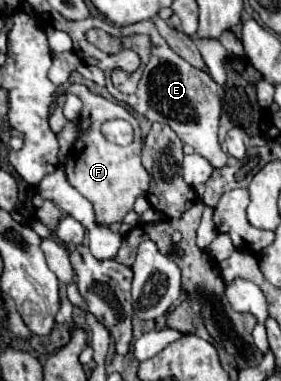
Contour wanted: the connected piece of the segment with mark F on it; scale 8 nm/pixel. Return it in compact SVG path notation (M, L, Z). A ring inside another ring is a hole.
M69 83L65 85L65 93L67 95L77 95L83 101L83 111L79 115L79 139L75 141L71 153L67 155L65 161L65 171L67 171L67 179L71 183L71 187L75 187L95 209L95 221L99 225L113 225L113 223L121 223L123 217L133 209L133 203L137 197L145 195L149 189L149 175L141 165L141 129L137 119L117 101L105 99L103 95L91 91L89 87L81 85L81 83ZM115 117L123 117L125 121L129 121L135 129L135 141L127 147L109 143L103 133L101 133L101 125L107 119L115 119Z

